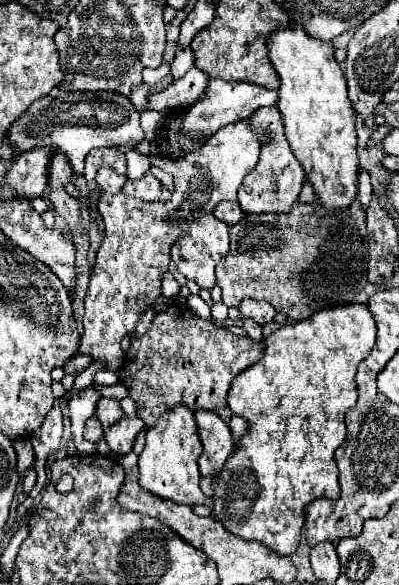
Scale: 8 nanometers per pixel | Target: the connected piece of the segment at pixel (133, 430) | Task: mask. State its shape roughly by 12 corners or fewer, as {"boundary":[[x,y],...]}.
{"boundary":[[122,417],[104,433],[112,453],[132,451],[146,429],[140,417]]}

